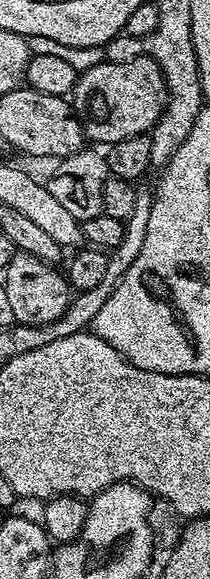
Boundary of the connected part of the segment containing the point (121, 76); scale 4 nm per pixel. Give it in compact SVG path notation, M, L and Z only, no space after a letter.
M143 55L128 63L112 63L103 59L96 67L78 74L72 94L72 108L82 125L83 134L102 147L115 145L120 139L149 133L166 109L164 75L153 57Z

